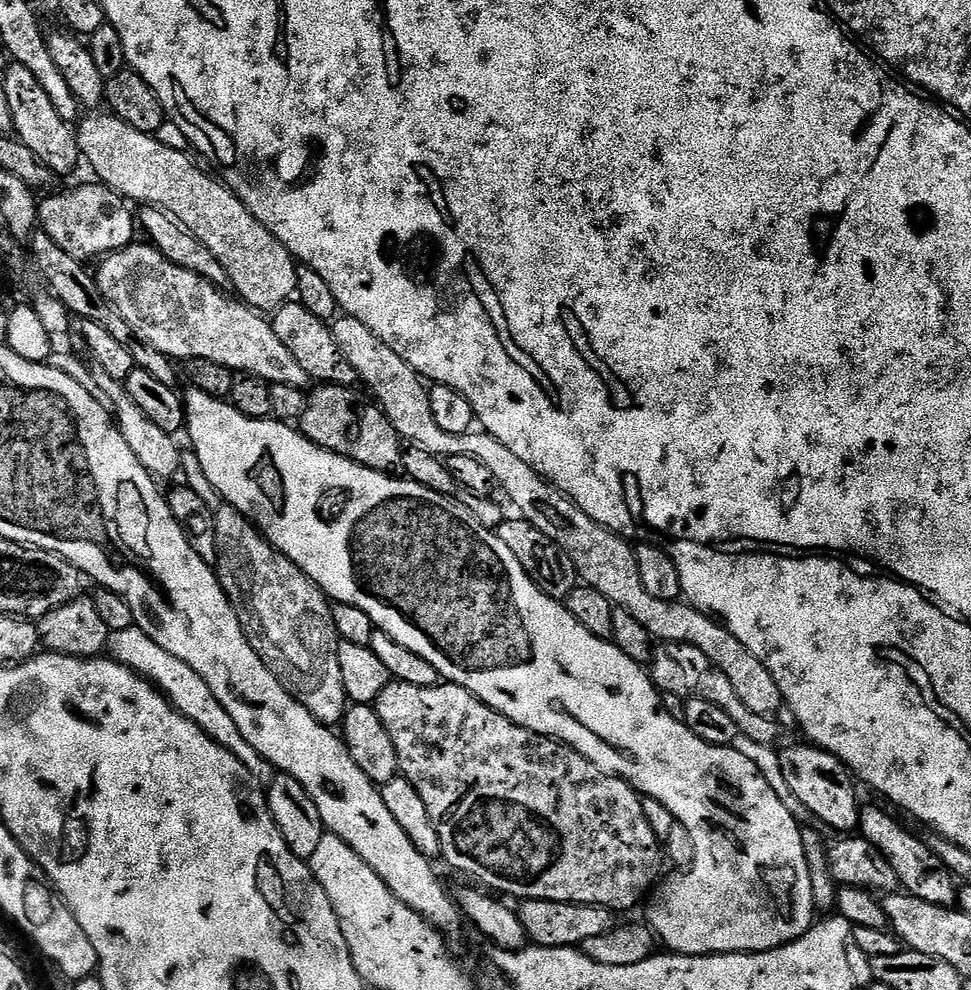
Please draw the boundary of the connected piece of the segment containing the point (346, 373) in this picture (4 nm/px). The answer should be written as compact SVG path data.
M289 302L280 305L271 313L270 323L274 334L278 334L282 346L290 350L290 358L294 358L294 362L298 362L302 370L306 370L309 381L333 384L343 388L352 388L357 383L358 377L354 366L346 362L329 321L310 314L310 310L306 310L306 306L302 306L299 302Z

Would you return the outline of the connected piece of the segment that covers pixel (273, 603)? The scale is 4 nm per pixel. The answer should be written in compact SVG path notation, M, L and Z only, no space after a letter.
M220 506L215 513L218 542L214 571L238 614L238 622L242 622L250 646L254 646L258 658L262 658L281 686L306 706L317 722L339 725L346 711L342 670L338 667L338 646L342 641L334 626L328 597L236 508Z

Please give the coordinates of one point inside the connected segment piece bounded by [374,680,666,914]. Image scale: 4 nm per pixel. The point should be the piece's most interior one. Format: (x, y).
(527, 815)

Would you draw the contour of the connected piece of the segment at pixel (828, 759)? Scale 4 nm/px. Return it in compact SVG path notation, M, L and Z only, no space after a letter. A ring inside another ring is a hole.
M811 742L803 743L779 749L782 773L785 774L787 785L793 791L794 797L802 802L809 817L817 816L826 827L840 832L836 834L851 833L860 823L862 807L861 801L856 801L857 781L837 756L824 748L817 748Z

